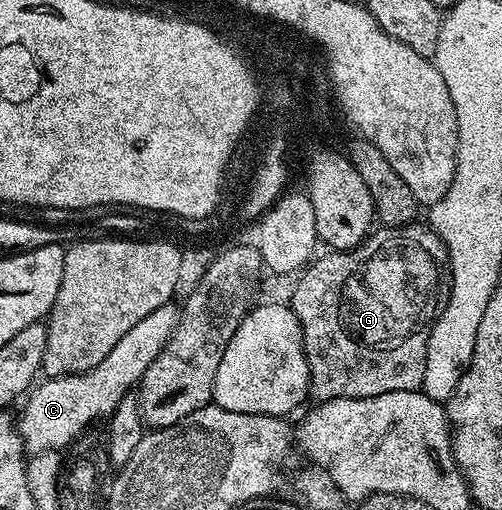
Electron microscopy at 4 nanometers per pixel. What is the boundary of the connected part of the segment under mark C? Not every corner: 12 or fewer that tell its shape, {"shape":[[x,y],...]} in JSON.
{"shape":[[146,314],[83,376],[41,379],[18,412],[32,454],[107,421],[180,321]]}

